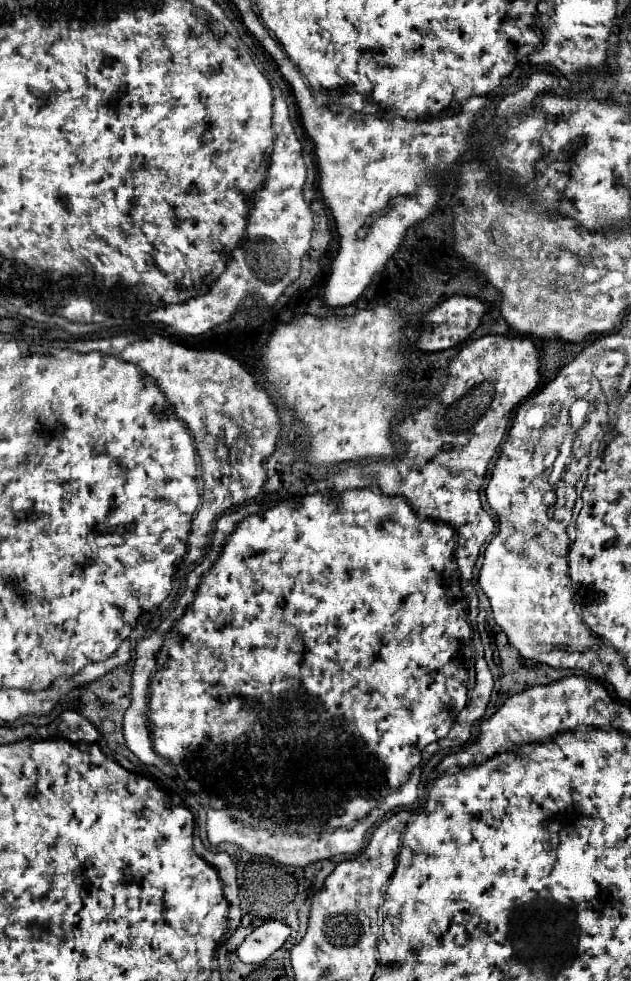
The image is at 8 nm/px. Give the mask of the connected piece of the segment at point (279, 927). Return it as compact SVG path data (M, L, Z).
M267 920L261 926L249 934L243 944L237 948L237 956L245 964L261 964L265 962L275 950L279 950L287 936L289 936L289 926L277 920Z

